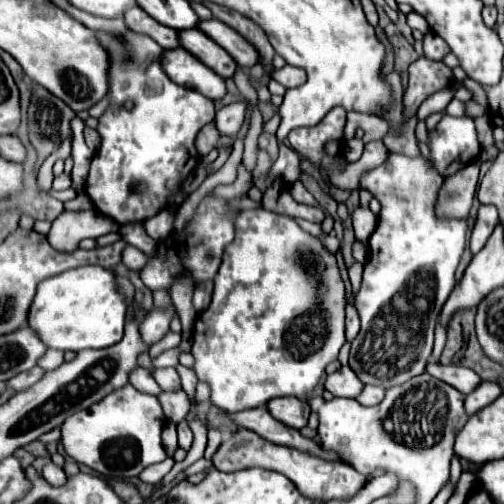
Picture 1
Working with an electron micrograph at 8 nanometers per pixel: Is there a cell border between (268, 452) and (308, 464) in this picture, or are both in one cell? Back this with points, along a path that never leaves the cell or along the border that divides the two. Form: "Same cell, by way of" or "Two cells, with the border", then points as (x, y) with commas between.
Same cell, by way of (303, 468)

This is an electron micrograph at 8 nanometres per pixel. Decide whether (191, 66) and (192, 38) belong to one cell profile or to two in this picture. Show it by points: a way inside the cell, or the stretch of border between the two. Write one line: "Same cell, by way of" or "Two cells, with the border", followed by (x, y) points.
Two cells, with the border (182, 46), (191, 55), (197, 57), (199, 61), (205, 63), (209, 69), (212, 69), (217, 75), (226, 80)

